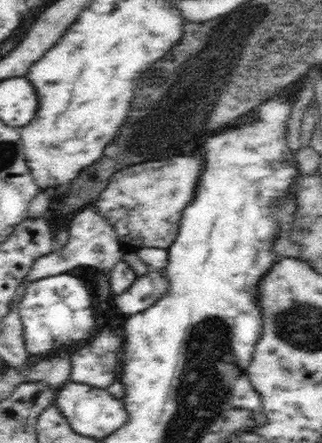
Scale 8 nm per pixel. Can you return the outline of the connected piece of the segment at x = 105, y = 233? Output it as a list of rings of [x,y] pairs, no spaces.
[[[93,205],[85,206],[76,212],[69,222],[69,238],[61,250],[54,250],[47,255],[39,256],[32,264],[26,284],[36,280],[68,273],[76,267],[92,267],[98,271],[111,271],[111,268],[123,260],[124,249],[118,240],[118,235],[111,224],[97,213]]]

